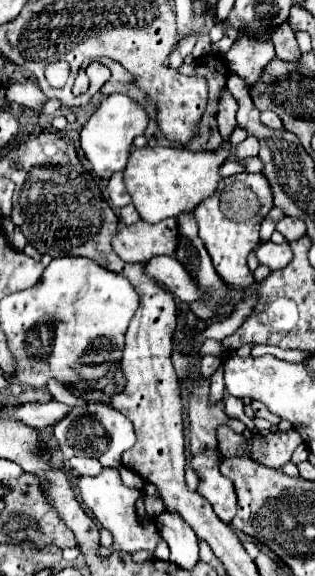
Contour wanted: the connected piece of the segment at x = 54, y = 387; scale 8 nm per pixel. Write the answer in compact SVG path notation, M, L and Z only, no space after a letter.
M50 379L47 383L46 388L49 390L49 392L53 395L54 399L65 403L69 406L80 406L84 409L87 409L87 403L84 399L78 398L74 396L73 394L69 393L66 388L59 383L55 379Z

